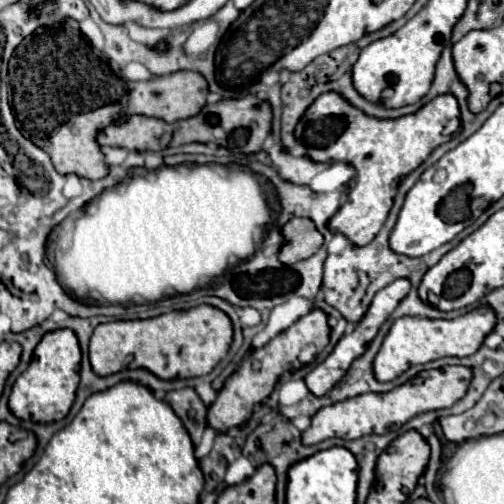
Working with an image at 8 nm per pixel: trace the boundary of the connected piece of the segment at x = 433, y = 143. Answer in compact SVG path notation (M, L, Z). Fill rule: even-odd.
M322 93L306 109L304 115L306 115L306 125L304 125L304 133L302 133L302 145L306 147L306 155L316 163L338 161L338 163L352 165L356 169L356 179L354 179L354 187L348 193L348 201L328 221L328 227L330 227L330 231L342 233L354 245L362 247L362 245L368 245L372 241L372 237L382 229L382 225L388 217L388 211L392 207L392 199L396 195L398 183L412 169L416 169L438 145L448 141L442 135L442 129L444 129L446 121L450 117L460 115L460 111L458 111L458 103L452 95L440 95L440 97L432 99L430 103L426 103L422 109L418 109L412 115L404 115L404 117L388 119L388 121L376 121L376 117L364 117L364 113L360 113L358 109L352 109L352 105L348 105L342 97L336 97L336 93Z

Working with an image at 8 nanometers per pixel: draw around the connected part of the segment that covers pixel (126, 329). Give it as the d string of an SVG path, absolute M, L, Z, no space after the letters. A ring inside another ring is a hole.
M200 305L188 311L172 311L152 319L102 323L94 329L88 357L94 373L100 377L118 373L124 361L132 355L134 369L146 369L156 377L170 381L208 375L228 353L230 343L232 323L228 321L226 313L212 309L210 305Z

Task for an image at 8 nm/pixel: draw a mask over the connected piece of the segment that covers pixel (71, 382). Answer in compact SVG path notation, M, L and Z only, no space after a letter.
M56 329L42 337L42 341L34 349L34 357L28 365L28 369L16 379L8 407L10 411L20 419L30 419L34 423L52 423L60 421L68 415L74 393L80 383L80 347L78 339L70 329Z

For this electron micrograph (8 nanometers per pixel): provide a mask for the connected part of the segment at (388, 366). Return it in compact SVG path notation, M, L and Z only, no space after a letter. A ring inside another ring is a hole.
M478 307L456 319L424 319L424 317L400 317L394 321L384 337L380 351L374 357L374 377L380 383L394 381L406 369L418 363L436 361L440 357L468 357L478 351L484 337L494 329L494 313L488 307Z

